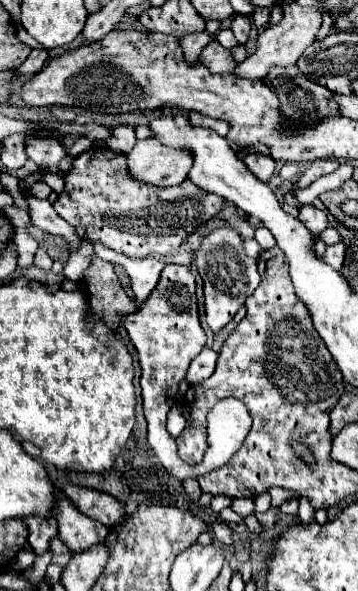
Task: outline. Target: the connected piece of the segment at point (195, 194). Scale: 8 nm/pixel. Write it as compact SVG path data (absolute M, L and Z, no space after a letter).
M95 145L87 151L83 151L81 155L77 155L71 169L65 173L65 179L67 179L67 185L65 185L63 193L59 195L59 199L53 203L55 211L65 221L73 223L79 237L101 241L107 247L111 247L127 257L147 257L149 253L169 255L187 239L189 233L193 233L201 223L205 223L213 215L217 215L225 203L221 197L201 191L189 179L177 187L155 187L149 183L141 183L129 175L129 171L125 167L125 155L115 153L103 145Z

